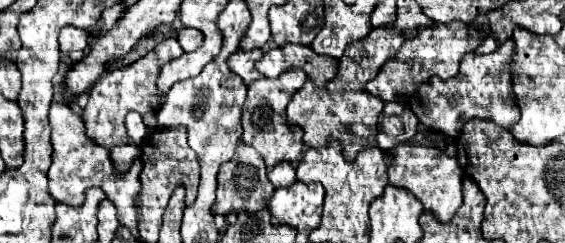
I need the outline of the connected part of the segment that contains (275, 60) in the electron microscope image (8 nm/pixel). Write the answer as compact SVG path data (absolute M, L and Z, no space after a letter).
M286 44L282 48L264 52L264 56L256 64L258 72L262 72L268 78L280 76L284 70L292 66L302 68L310 80L322 86L336 76L338 60L332 56L316 54L310 46L304 46L304 44Z

